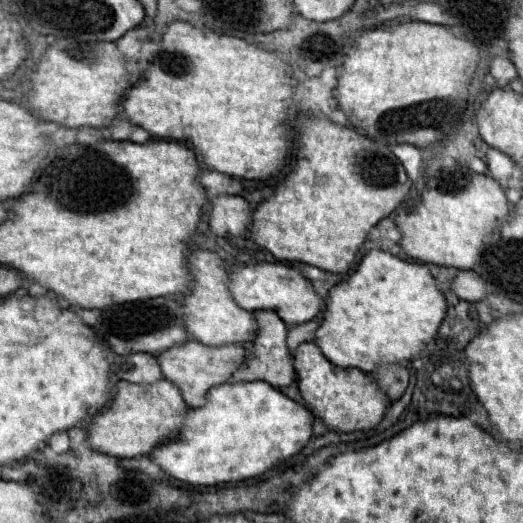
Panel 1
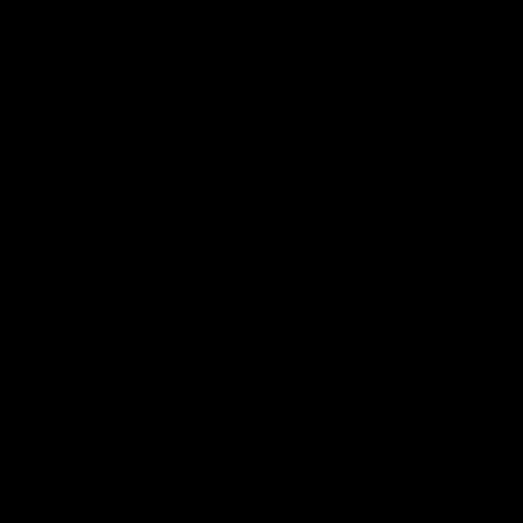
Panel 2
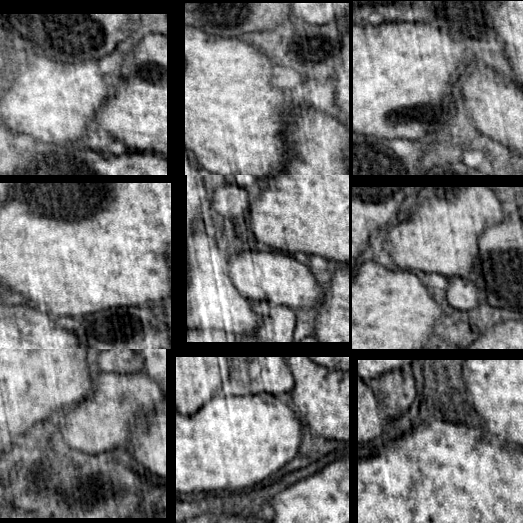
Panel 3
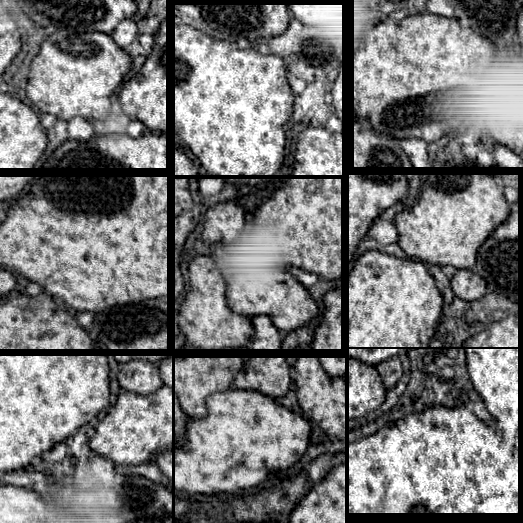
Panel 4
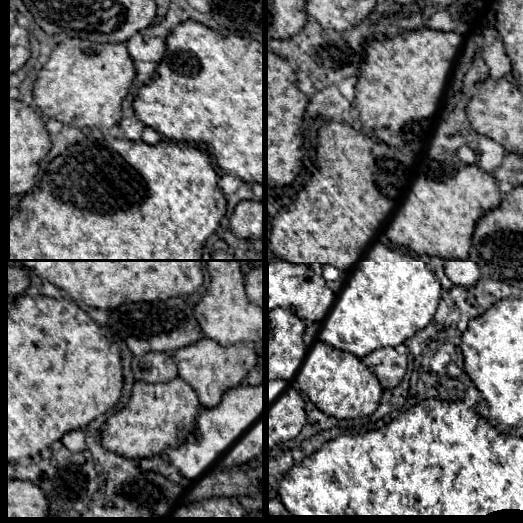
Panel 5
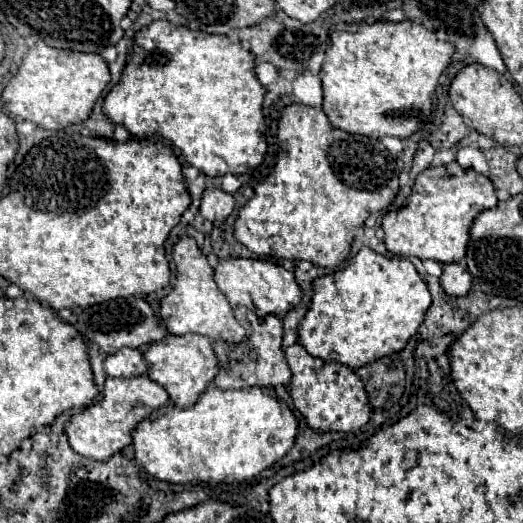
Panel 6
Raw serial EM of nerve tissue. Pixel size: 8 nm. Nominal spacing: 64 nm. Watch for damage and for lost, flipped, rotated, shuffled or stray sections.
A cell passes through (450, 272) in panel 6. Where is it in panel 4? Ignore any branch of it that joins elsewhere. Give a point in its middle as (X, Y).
(468, 285)

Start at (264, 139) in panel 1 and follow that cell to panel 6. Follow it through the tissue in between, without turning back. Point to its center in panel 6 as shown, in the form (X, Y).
(199, 90)

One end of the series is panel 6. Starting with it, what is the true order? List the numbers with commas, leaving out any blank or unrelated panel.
6, 3, 5, 1, 4

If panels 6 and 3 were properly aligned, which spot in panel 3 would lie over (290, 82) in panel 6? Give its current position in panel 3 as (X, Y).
(300, 85)

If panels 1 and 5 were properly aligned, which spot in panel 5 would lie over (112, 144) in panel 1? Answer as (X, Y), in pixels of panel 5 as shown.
(126, 144)

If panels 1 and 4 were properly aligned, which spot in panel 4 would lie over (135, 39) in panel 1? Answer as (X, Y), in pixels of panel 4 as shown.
(126, 32)

